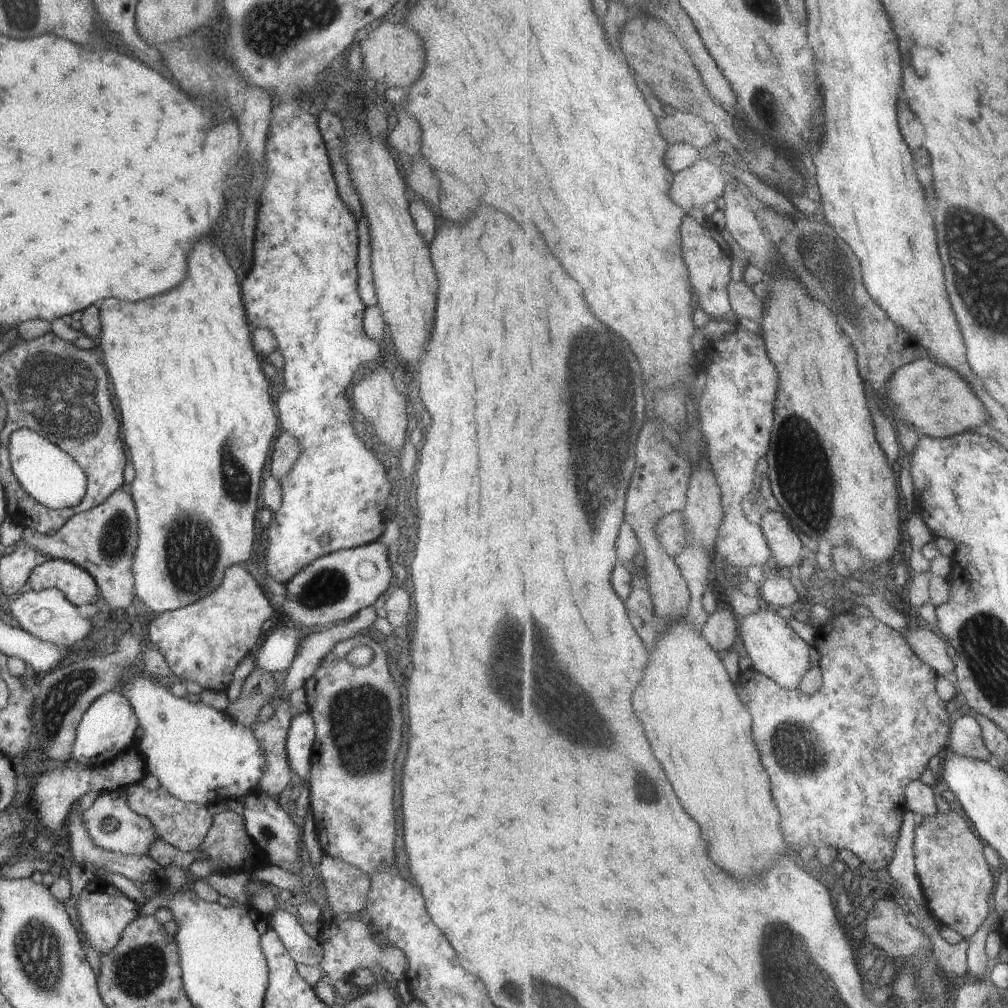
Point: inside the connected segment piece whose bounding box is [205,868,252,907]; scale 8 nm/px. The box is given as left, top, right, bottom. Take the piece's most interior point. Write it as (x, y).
(232, 885)

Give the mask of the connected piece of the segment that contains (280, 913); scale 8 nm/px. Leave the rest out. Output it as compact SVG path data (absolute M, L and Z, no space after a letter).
M277 908L272 915L272 927L297 965L320 966L322 946L317 939L310 937L302 929L302 922L299 918L284 909Z

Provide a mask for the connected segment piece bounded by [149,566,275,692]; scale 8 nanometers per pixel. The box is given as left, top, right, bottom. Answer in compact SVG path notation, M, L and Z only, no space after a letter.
M232 566L224 574L222 584L208 595L194 604L184 608L166 611L152 618L150 622L150 643L158 649L166 659L171 673L180 678L182 683L195 682L203 689L214 692L227 692L232 682L232 673L238 664L253 652L257 638L262 634L262 624L272 618L274 609L266 597L263 587L254 580L246 568Z

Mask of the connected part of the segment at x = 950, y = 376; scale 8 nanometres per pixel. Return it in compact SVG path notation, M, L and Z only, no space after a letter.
M927 354L899 368L896 380L892 382L892 400L900 416L924 436L948 438L990 422L990 414L976 388L962 378L958 370L942 366Z

